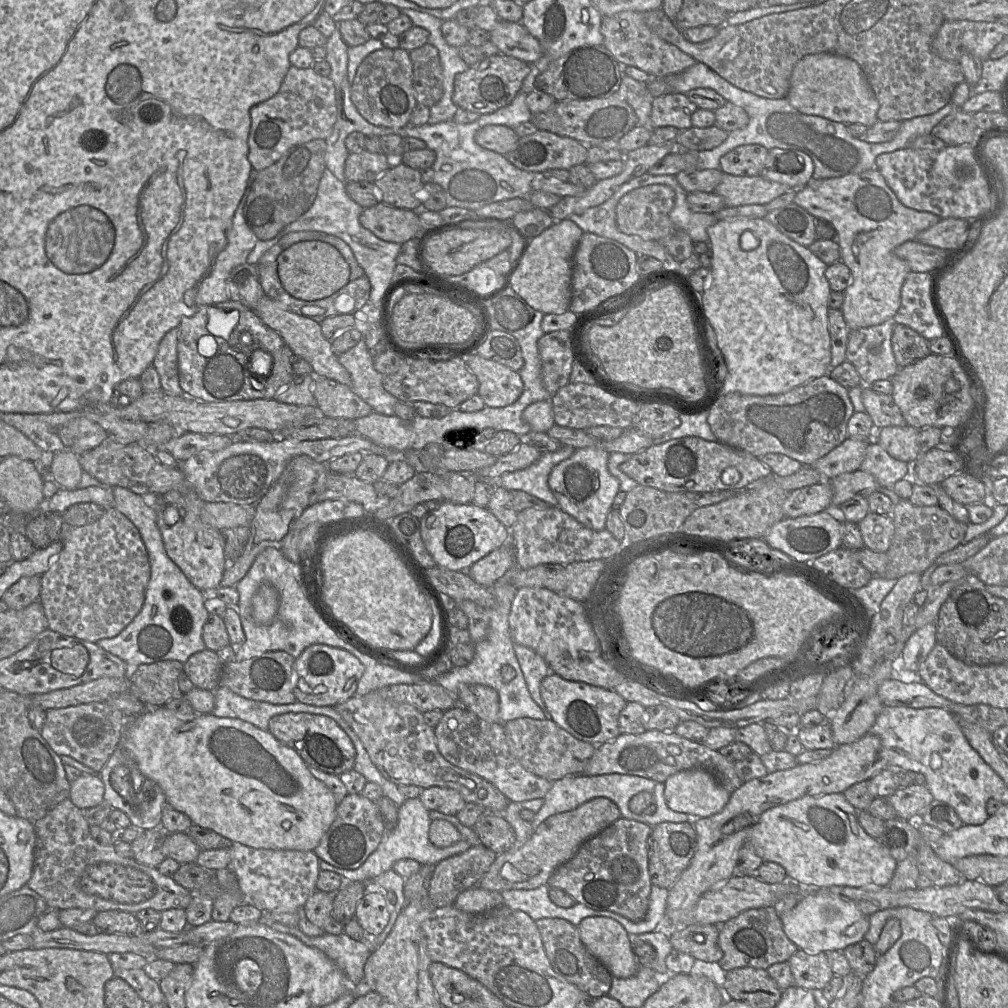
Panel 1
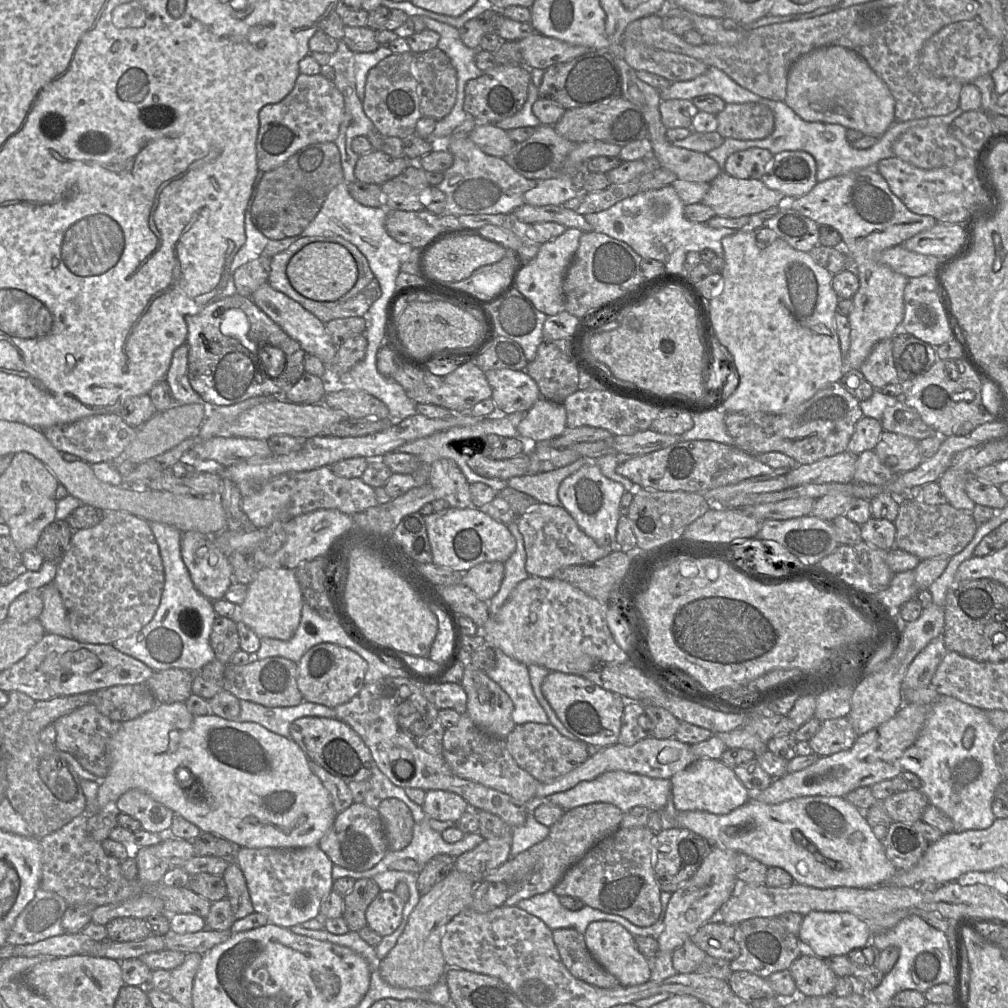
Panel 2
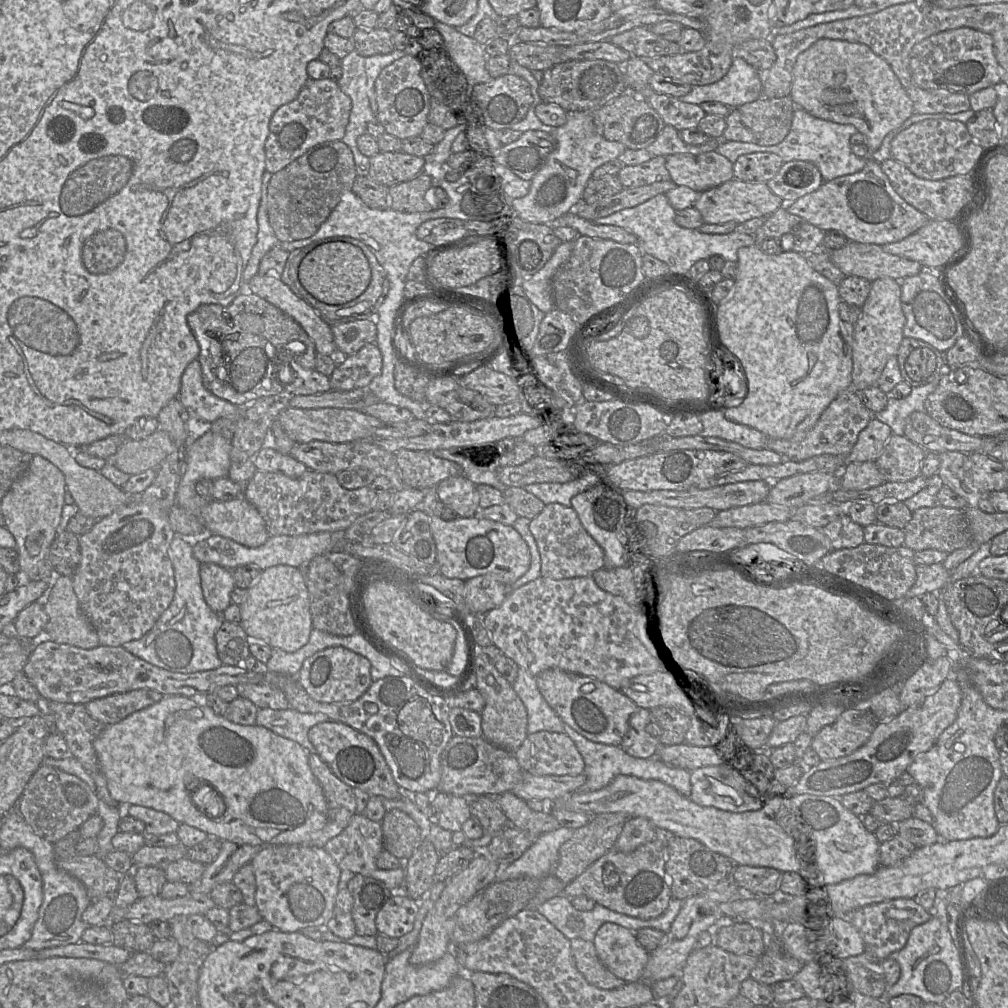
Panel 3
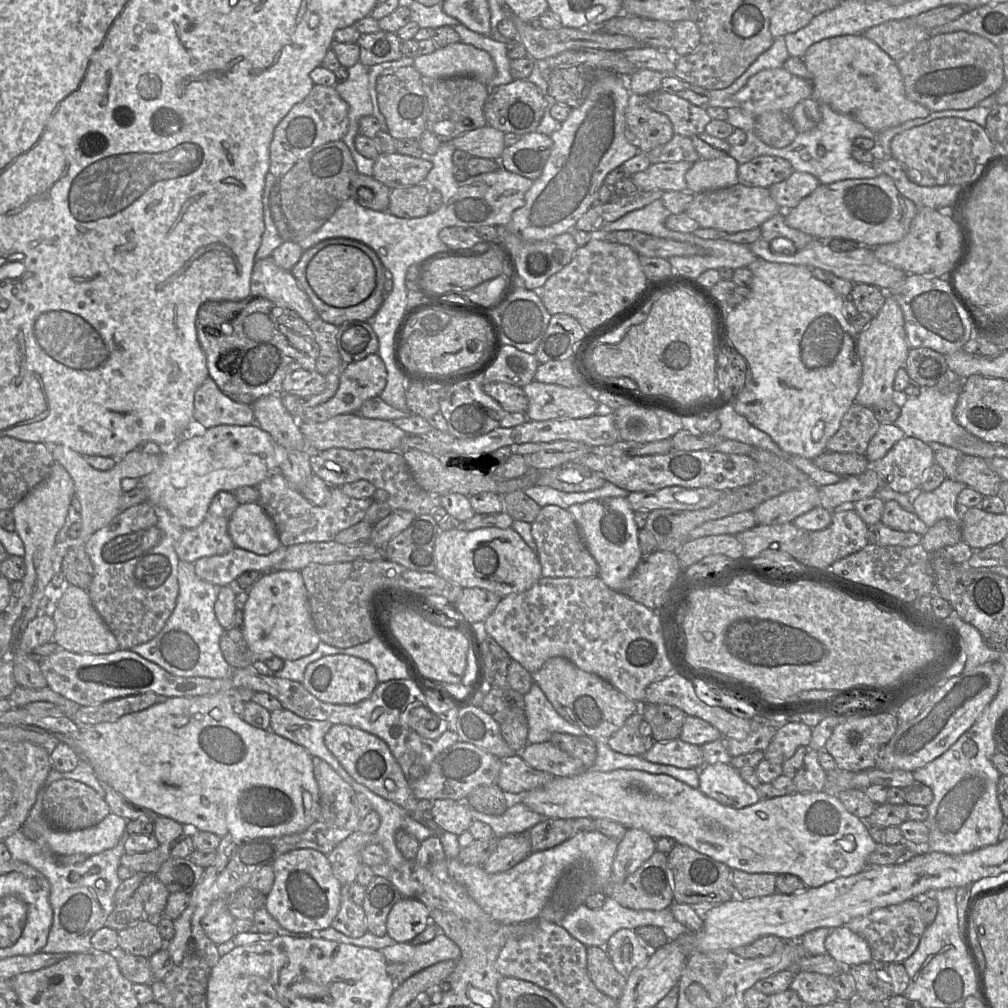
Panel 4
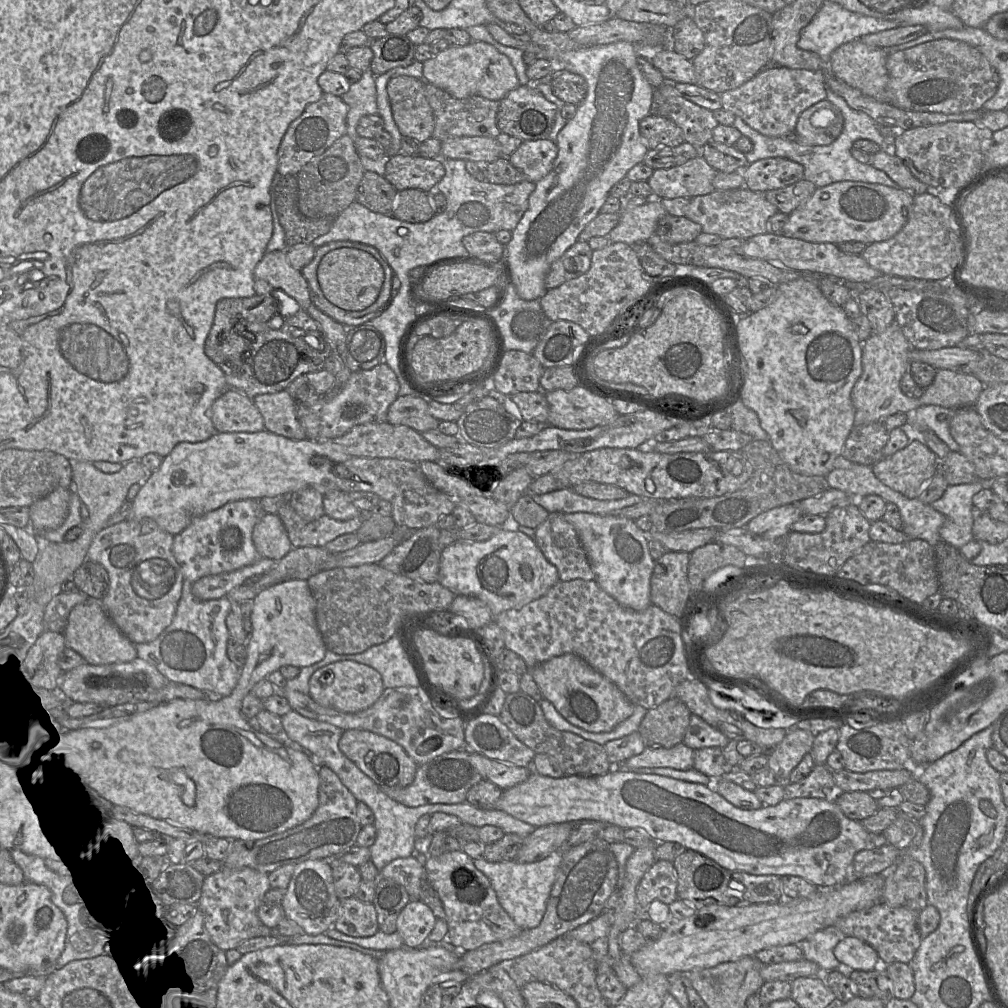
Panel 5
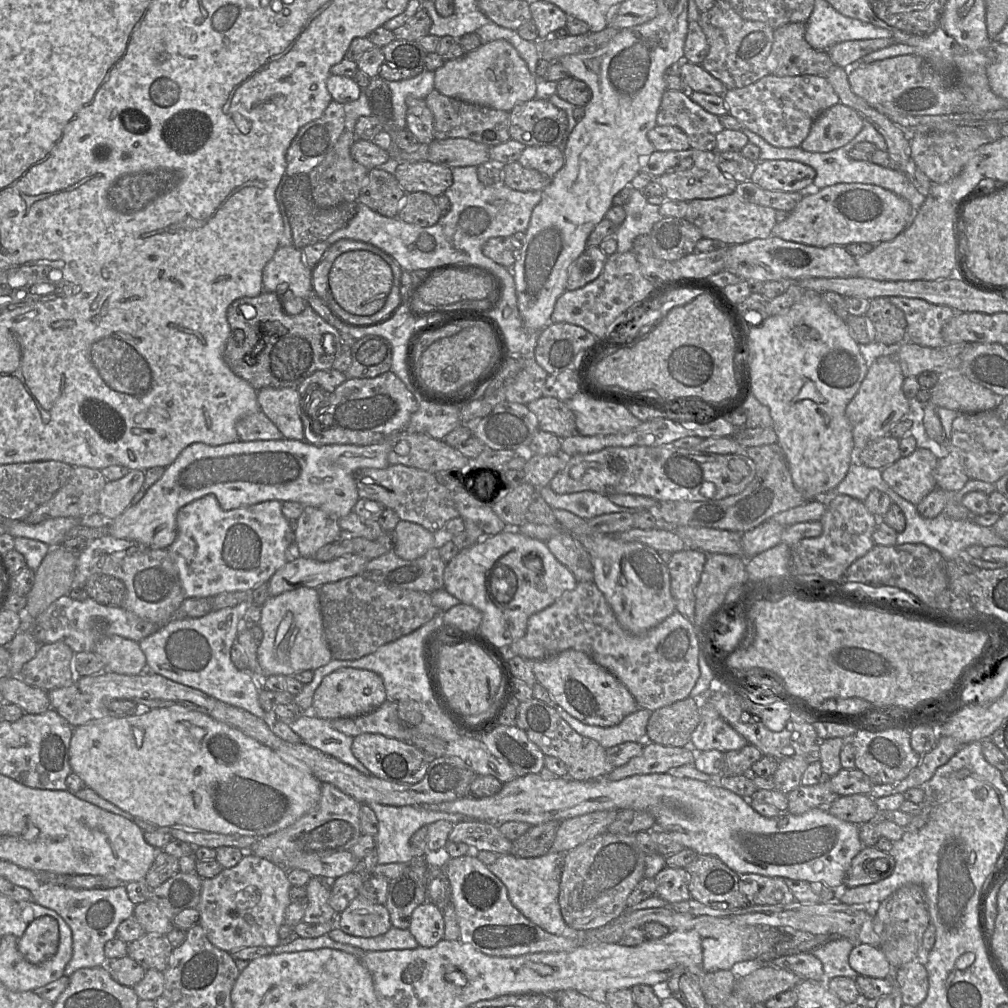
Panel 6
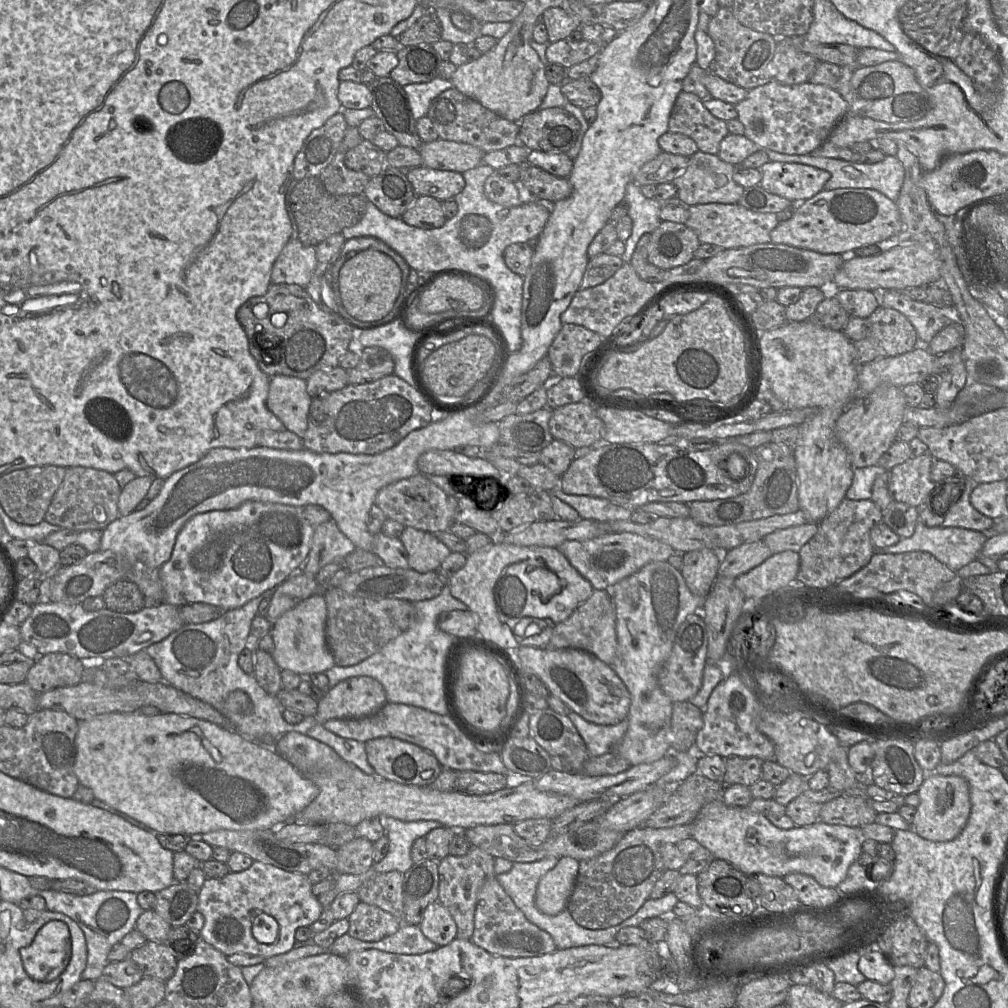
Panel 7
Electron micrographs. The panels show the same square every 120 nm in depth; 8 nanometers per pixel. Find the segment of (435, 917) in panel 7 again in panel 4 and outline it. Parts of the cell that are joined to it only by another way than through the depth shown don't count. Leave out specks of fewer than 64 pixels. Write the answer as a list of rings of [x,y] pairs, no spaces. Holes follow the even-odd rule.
[[[402,897],[387,916],[387,935],[396,943],[410,943],[429,922],[430,909],[426,905],[416,899]]]

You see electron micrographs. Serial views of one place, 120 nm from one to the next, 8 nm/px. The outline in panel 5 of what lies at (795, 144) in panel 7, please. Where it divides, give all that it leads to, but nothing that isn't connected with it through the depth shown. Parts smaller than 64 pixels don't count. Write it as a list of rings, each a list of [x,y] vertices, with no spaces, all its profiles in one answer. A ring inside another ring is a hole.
[[[772,66],[762,69],[741,86],[720,94],[722,108],[740,117],[751,128],[769,137],[787,137],[794,134],[799,115],[825,100],[827,86],[820,72]]]

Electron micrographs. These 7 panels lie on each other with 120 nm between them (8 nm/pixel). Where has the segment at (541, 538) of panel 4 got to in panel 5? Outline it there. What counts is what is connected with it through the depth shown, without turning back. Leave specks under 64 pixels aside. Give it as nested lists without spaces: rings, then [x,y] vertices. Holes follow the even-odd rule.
[[[551,512],[535,529],[535,542],[557,570],[560,581],[594,580],[594,572],[574,526],[563,516]]]

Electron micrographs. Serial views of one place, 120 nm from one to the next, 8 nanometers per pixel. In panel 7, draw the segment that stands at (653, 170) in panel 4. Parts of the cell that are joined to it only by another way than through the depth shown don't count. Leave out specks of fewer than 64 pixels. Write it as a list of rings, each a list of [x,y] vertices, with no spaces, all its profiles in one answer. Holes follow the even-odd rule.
[[[698,151],[689,157],[689,164],[671,182],[677,188],[677,199],[685,207],[707,203],[738,203],[744,187],[733,179],[734,165],[723,161],[717,154]]]

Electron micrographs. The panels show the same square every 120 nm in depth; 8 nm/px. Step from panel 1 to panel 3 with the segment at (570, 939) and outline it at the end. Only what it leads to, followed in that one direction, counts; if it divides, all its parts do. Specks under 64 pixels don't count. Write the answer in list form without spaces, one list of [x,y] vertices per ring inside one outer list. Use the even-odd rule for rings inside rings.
[[[574,938],[570,940],[570,944],[575,966],[590,984],[604,990],[616,989],[626,984],[600,961],[592,941]]]

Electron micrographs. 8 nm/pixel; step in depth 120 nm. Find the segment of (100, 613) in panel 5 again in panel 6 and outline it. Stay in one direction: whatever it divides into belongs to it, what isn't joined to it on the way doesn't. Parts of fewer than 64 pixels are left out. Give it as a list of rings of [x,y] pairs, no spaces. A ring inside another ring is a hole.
[[[117,635],[108,636],[96,643],[93,653],[102,659],[106,671],[123,675],[147,672],[146,657],[133,640]]]

